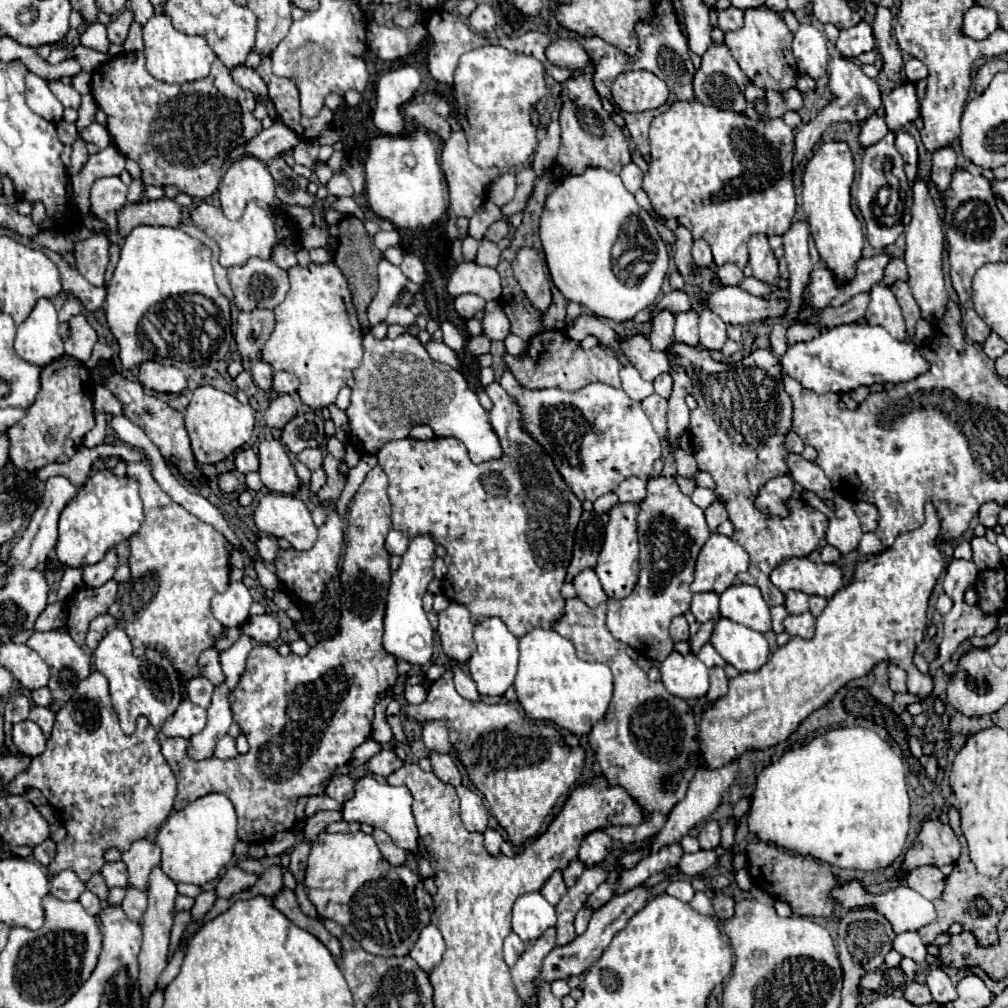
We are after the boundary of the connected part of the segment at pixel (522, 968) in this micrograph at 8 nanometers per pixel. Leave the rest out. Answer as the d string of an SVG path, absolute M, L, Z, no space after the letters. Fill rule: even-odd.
M548 928L538 940L534 940L526 948L526 952L512 966L512 982L522 1000L532 1000L532 1002L536 1000L532 980L538 976L544 956L550 954L554 948L556 948L556 930Z

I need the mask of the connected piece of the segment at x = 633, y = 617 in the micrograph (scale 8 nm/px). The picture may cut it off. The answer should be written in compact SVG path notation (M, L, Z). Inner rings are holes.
M652 476L646 486L648 494L638 504L638 542L640 542L640 578L630 596L624 600L608 600L608 630L614 638L638 650L650 660L666 660L674 642L668 636L668 626L674 616L690 610L694 566L700 548L706 544L710 530L704 520L704 510L690 496L680 492L674 476Z

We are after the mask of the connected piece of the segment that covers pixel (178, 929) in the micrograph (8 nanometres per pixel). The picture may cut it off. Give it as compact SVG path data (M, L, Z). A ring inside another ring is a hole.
M183 911L176 913L174 918L174 923L171 929L170 934L170 944L169 944L169 952L168 952L168 961L170 961L174 955L176 948L179 945L182 934L189 923L191 918L190 911Z

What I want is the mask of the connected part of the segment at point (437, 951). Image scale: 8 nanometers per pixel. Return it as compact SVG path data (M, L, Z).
M426 926L422 932L420 932L420 938L418 942L414 944L410 956L416 960L416 964L424 970L424 972L430 972L440 960L442 960L442 954L444 954L444 940L442 940L442 934L438 932L436 926Z

